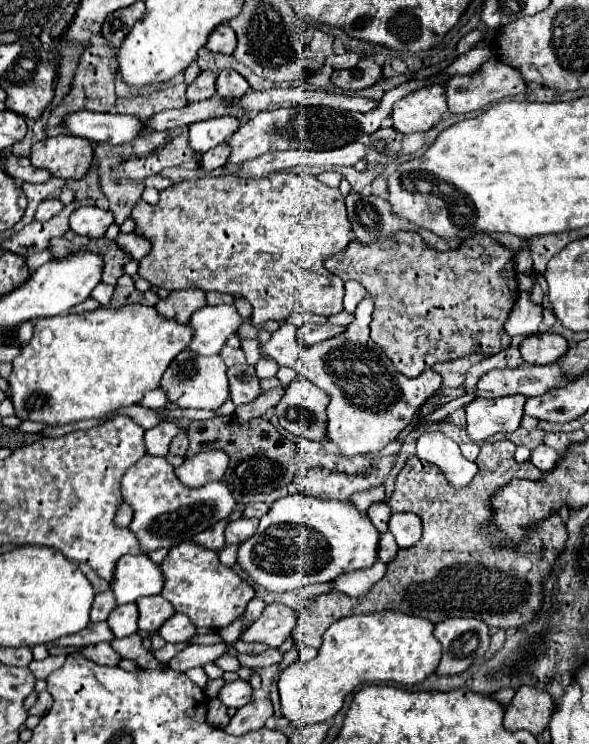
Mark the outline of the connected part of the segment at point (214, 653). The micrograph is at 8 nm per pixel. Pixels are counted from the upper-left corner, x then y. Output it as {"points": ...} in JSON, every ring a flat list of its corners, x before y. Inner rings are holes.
{"points":[[216,643,216,645,188,645,184,651,176,653,168,667,174,671,188,671,190,667,204,667,206,663,214,663,218,657,222,657,226,651,230,651,230,645]]}

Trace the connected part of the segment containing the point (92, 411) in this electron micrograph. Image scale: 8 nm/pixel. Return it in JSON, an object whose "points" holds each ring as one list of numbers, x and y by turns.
{"points":[[124,305,118,309,98,307,86,313,68,313,34,321,34,335,22,353,12,361,12,375,8,379,16,417,30,421,44,421,48,425,64,425,82,419,100,419,114,409,142,401,146,391,160,385,160,379,174,357,184,351,194,337,190,325,168,321,146,305]]}

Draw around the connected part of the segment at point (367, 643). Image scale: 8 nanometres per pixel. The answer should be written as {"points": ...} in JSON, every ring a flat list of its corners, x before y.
{"points":[[376,611,372,615,350,615,338,619,326,629,322,637,322,647,318,649,318,655,312,661,308,663,296,661,282,671,278,679,282,715,292,723,292,727,324,723,342,709,346,695,350,695,354,689,374,681,394,681,404,685,420,683,436,671,440,659,442,659,442,645,434,637,434,623,430,623,424,617,404,615,400,611]]}

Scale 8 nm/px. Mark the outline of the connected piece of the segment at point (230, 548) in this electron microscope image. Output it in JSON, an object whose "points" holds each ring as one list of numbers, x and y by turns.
{"points":[[226,545,226,547,218,553,218,559,220,559,226,567,234,567,234,563,236,563,236,547,238,547,238,545]]}

